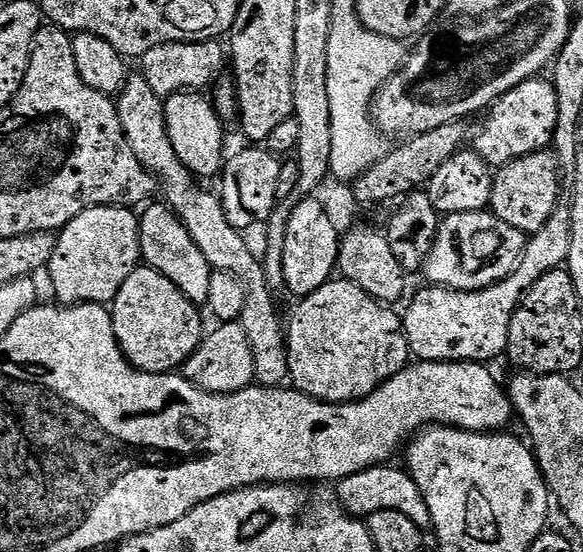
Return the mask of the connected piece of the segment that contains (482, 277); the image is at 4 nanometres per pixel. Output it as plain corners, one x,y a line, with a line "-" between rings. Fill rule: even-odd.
492,210
447,215
441,220
441,227
437,231
435,245
425,262
423,275
426,275
429,278
426,280
435,287
449,287
452,291
478,291
503,281
515,270
525,256
526,242
526,232
515,229
515,225
507,225
507,221
494,215

